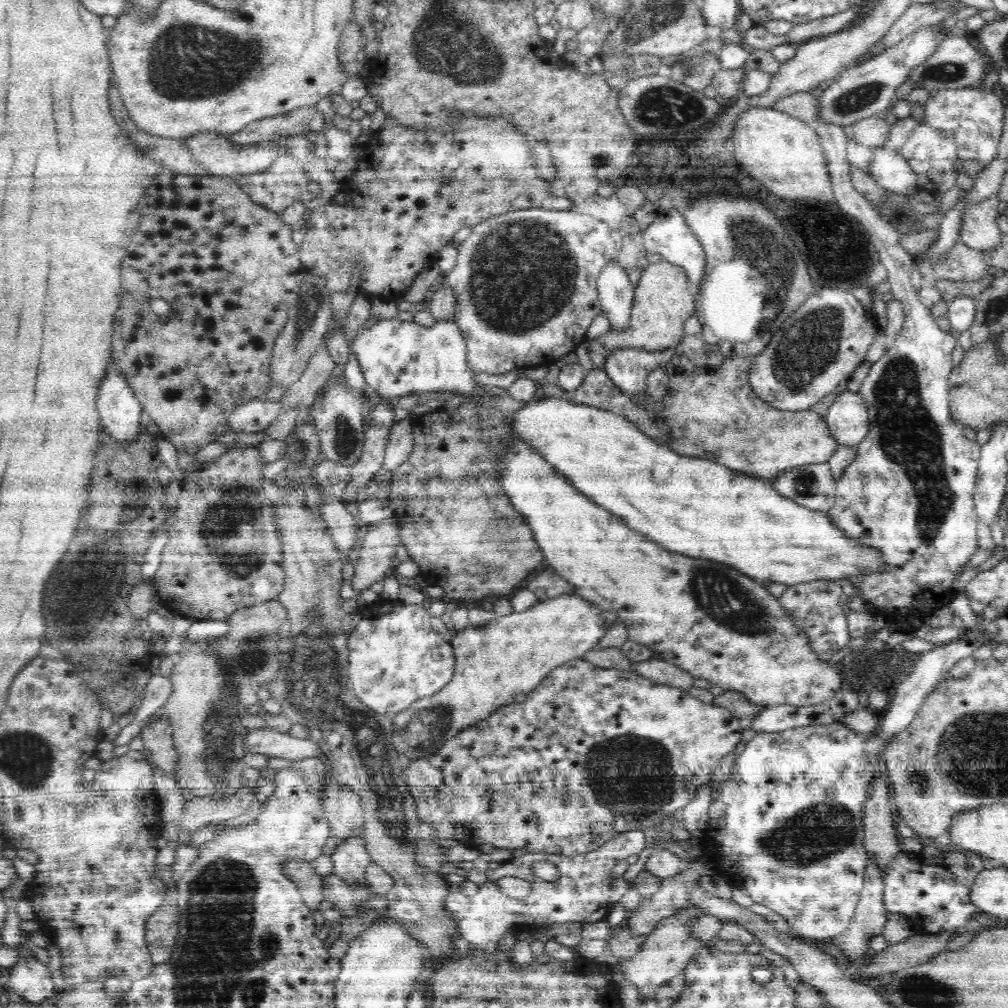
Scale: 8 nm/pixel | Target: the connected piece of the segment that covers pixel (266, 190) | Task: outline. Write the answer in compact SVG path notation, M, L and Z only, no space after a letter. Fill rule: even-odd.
M289 153L280 154L268 170L234 177L234 179L237 185L249 194L254 203L278 214L294 202L308 200L309 179L306 178L306 173L299 162Z

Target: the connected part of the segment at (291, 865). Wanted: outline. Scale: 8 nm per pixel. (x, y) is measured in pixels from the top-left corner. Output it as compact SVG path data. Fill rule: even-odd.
M290 858L282 866L286 875L298 887L304 904L314 913L320 908L323 897L323 879L316 874L314 867L306 860Z

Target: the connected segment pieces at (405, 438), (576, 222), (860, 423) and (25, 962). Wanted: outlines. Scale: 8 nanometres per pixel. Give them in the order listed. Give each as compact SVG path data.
M408 416L392 425L382 462L382 469L384 469L386 473L391 474L412 452L414 444L414 439L412 438L414 420L415 418Z
M541 207L514 210L505 214L498 214L496 217L488 218L480 224L471 226L471 233L466 240L458 243L458 258L455 266L448 272L444 283L452 287L456 295L455 313L453 314L456 325L460 327L460 332L464 335L467 343L468 364L474 373L504 374L513 368L545 366L561 359L563 356L575 352L575 348L585 342L586 333L592 320L602 313L597 291L597 280L600 271L607 262L618 259L618 253L622 248L622 236L618 230L608 227L606 223L596 220L586 214L577 214L572 210L544 210Z
M848 389L834 399L824 419L838 445L856 447L869 431L868 407L864 397Z
M21 958L9 967L9 971L8 982L12 986L9 989L23 1000L38 1005L48 997L56 995L58 989L54 988L48 965L40 963L36 958Z

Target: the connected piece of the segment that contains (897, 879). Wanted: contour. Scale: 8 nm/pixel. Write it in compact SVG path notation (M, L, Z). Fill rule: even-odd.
M901 850L883 870L883 903L889 913L898 912L924 922L925 933L959 929L982 909L970 902L971 888L956 880L954 873L943 864L928 864L920 855Z

